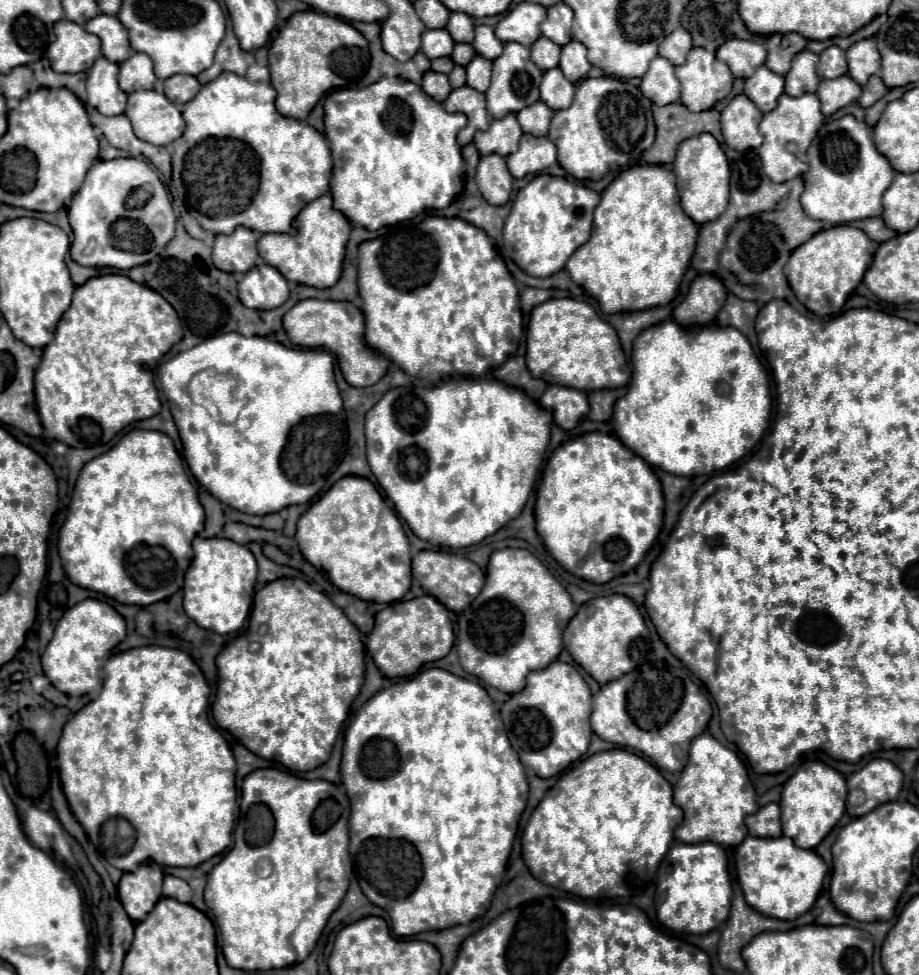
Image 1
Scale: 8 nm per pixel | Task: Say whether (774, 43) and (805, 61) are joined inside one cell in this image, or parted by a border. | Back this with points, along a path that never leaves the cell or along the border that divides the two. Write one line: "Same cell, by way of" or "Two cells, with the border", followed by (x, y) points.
Two cells, with the border (785, 77), (787, 75), (787, 72), (789, 72), (789, 70), (791, 69), (793, 58), (799, 52), (802, 52), (806, 49)

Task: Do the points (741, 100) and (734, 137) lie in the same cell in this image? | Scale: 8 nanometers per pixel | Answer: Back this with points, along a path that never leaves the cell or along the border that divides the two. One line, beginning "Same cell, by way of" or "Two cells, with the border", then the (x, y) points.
Same cell, by way of (746, 119)

